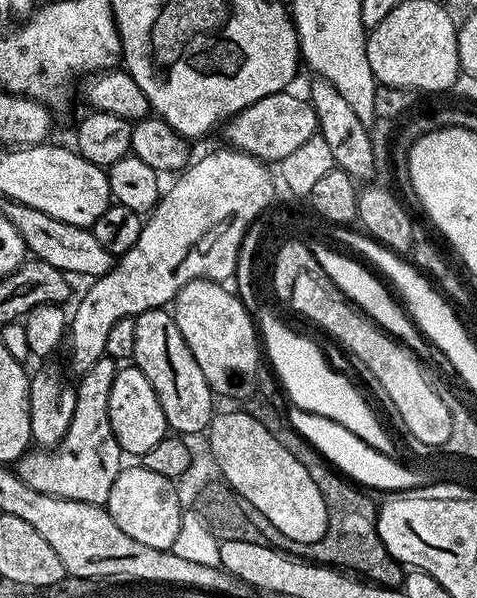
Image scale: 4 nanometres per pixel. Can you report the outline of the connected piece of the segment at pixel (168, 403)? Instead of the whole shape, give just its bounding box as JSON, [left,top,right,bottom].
[132,309,216,436]

